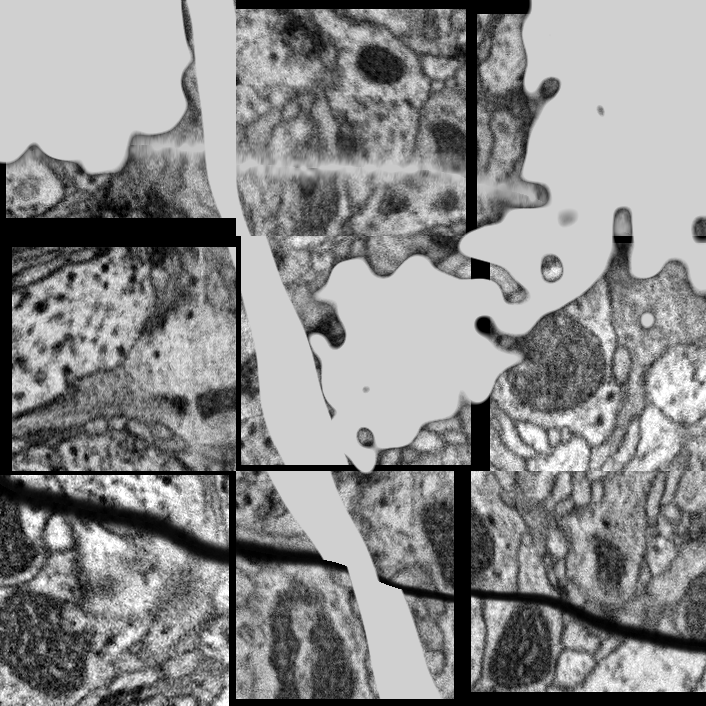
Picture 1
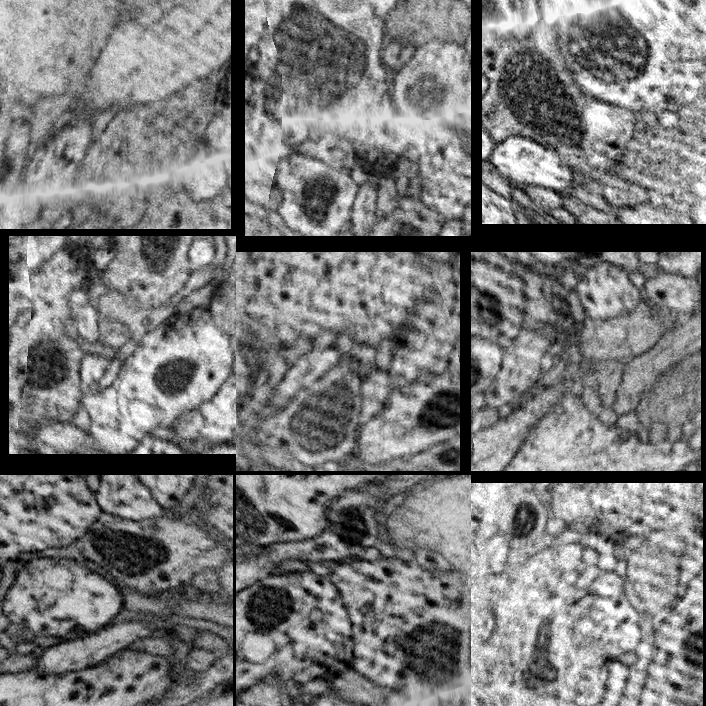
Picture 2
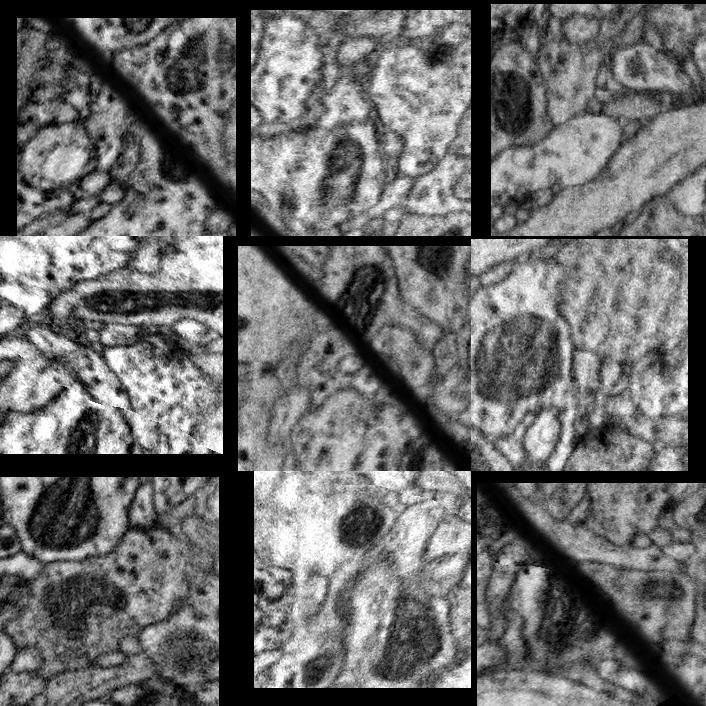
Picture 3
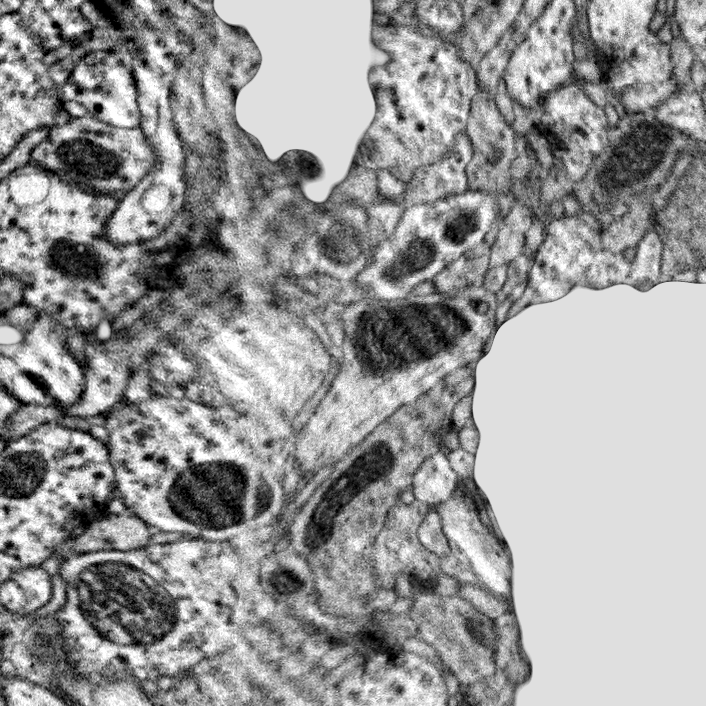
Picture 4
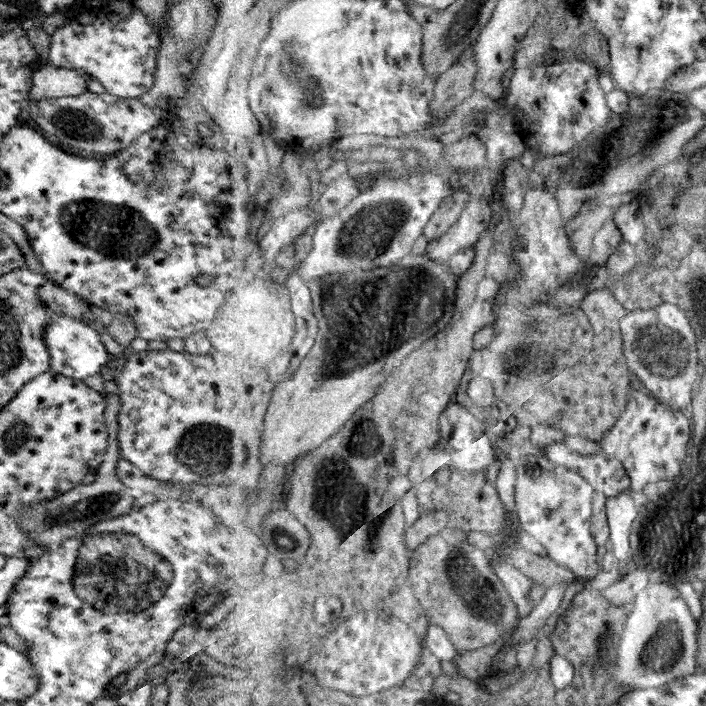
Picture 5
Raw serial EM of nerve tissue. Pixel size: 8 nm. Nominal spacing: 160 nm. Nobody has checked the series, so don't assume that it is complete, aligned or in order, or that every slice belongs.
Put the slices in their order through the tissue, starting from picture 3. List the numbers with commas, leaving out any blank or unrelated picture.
3, 1, 2, 4, 5

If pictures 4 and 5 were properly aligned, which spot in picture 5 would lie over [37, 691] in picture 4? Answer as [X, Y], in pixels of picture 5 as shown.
[29, 668]

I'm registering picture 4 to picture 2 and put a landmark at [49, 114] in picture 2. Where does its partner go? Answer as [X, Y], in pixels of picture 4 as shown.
[297, 442]

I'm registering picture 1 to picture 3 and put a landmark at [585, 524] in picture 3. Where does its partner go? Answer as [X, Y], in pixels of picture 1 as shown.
[589, 513]

